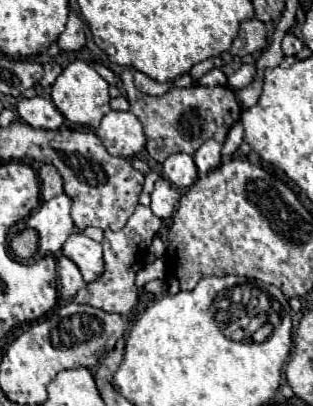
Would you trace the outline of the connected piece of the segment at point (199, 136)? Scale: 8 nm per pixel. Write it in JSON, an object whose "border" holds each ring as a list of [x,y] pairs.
{"border":[[[131,70],[121,72],[121,80],[127,92],[127,100],[131,104],[131,112],[141,120],[145,136],[147,136],[147,152],[153,160],[165,162],[171,154],[185,152],[193,154],[207,138],[225,142],[229,128],[241,118],[241,102],[235,92],[227,86],[199,86],[193,84],[189,88],[171,88],[163,96],[147,96],[133,86]]]}

